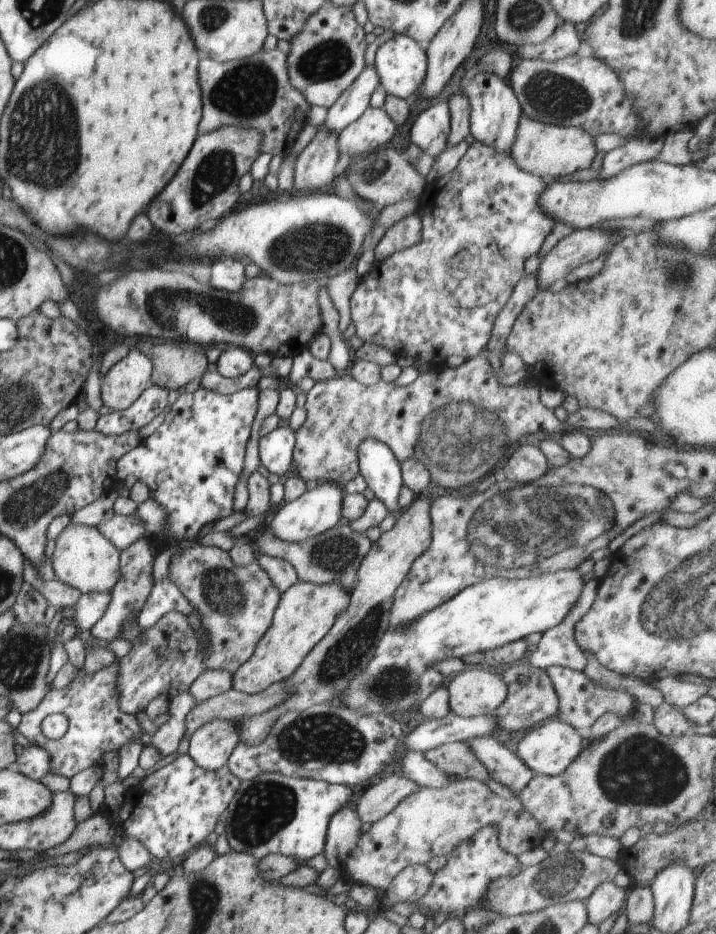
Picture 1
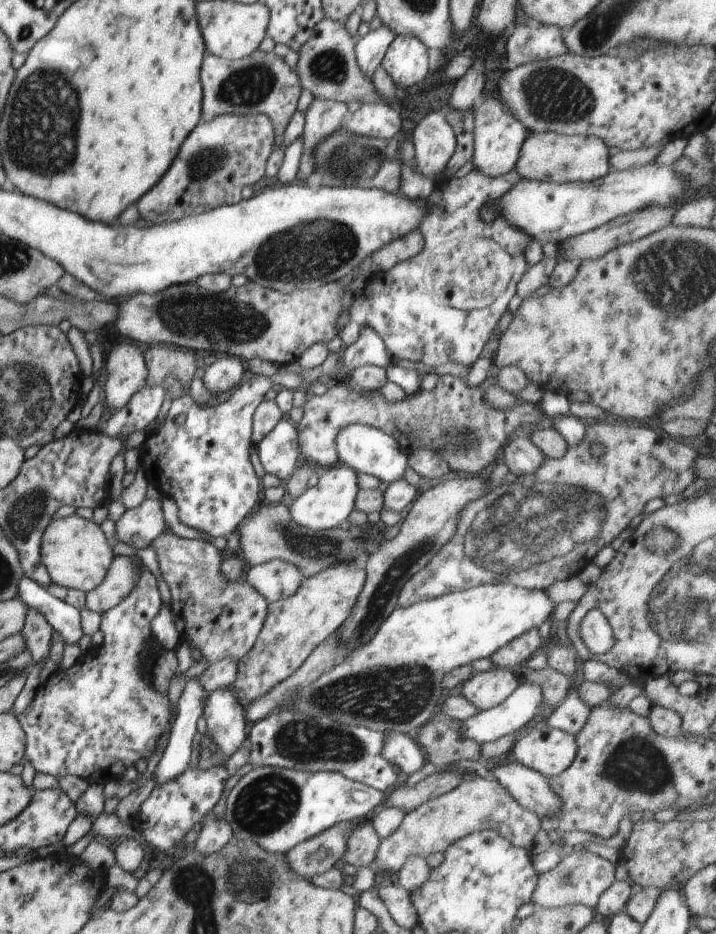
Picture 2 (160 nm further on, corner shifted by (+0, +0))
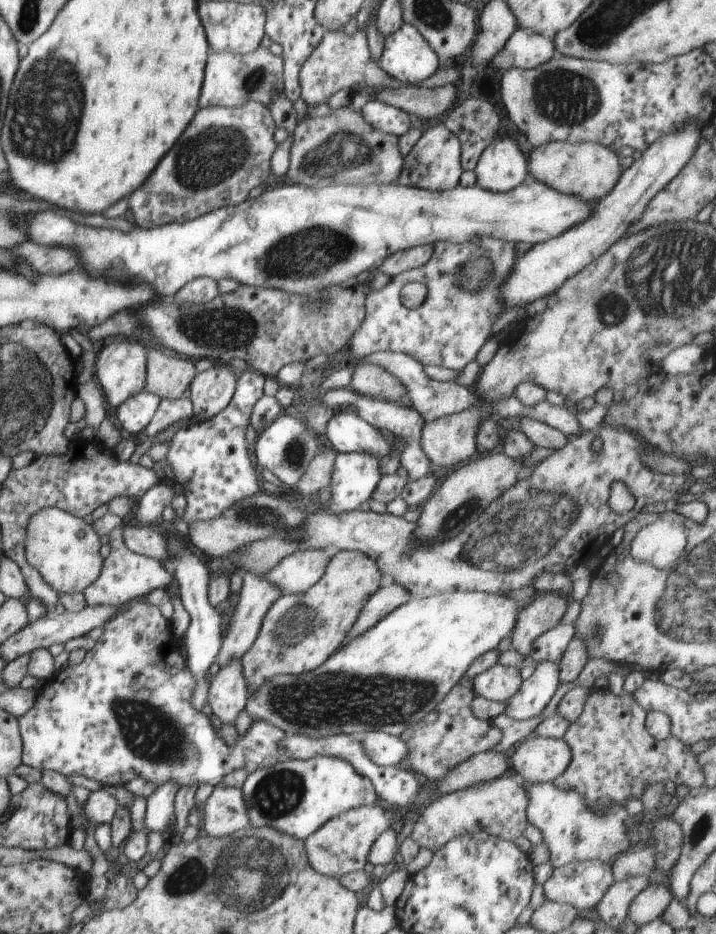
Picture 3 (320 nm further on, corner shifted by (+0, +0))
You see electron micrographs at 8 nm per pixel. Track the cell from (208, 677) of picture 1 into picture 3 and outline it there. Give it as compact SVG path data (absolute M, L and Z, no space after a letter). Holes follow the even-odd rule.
M244 573L242 575L243 585L238 596L238 602L216 658L222 667L229 665L232 659L242 660L260 632L264 616L266 616L274 601L281 597L281 588L271 583L266 577L260 577L254 573Z

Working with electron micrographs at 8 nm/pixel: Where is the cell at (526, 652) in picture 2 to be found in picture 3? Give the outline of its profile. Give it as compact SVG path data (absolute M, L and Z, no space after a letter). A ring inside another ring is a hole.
M538 593L534 600L522 607L512 631L512 649L528 656L531 644L560 623L567 609L566 596L560 593Z

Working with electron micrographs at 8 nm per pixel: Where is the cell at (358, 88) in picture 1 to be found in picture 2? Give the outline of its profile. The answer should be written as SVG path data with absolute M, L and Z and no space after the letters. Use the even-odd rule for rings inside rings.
M381 25L380 28L371 30L362 38L358 38L355 44L357 63L370 80L396 35L390 27Z

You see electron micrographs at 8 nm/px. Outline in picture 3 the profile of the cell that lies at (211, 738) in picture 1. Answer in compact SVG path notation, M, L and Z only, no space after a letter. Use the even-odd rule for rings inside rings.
M232 659L212 677L207 702L222 723L232 723L246 708L249 690L243 675L243 662Z

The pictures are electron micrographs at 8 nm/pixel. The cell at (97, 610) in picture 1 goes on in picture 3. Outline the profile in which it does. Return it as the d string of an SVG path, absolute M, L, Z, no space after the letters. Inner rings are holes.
M120 530L111 532L111 551L108 558L104 559L100 576L88 588L83 590L85 601L90 606L122 606L134 599L148 595L156 588L166 590L172 582L173 573L170 565L155 558L132 552L124 543Z

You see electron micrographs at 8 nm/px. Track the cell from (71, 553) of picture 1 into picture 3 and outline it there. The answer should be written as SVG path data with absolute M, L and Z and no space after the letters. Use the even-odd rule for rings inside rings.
M58 507L45 508L30 516L25 530L25 557L32 568L38 570L42 578L57 593L79 593L88 588L102 570L104 559L100 555L100 536L89 519L77 517Z

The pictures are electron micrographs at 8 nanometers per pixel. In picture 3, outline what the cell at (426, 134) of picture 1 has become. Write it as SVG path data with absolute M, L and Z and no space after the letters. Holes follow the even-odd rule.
M440 124L426 131L416 141L410 154L403 161L399 174L399 184L407 187L418 187L429 191L445 191L459 185L461 167L460 142L445 125Z

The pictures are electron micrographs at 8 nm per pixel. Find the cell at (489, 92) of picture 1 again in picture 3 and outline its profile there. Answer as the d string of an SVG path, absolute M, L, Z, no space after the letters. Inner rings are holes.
M501 132L480 155L474 170L476 184L495 193L508 192L526 180L529 172L527 163L515 138L510 139Z

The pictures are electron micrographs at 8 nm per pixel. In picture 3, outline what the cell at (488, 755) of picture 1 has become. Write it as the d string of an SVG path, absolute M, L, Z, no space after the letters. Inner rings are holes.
M553 782L523 784L529 796L527 819L542 833L552 868L560 868L572 861L598 861L612 865L618 857L630 852L628 830L638 821L626 811L626 806L614 805L605 811L594 812L576 791L562 790Z

